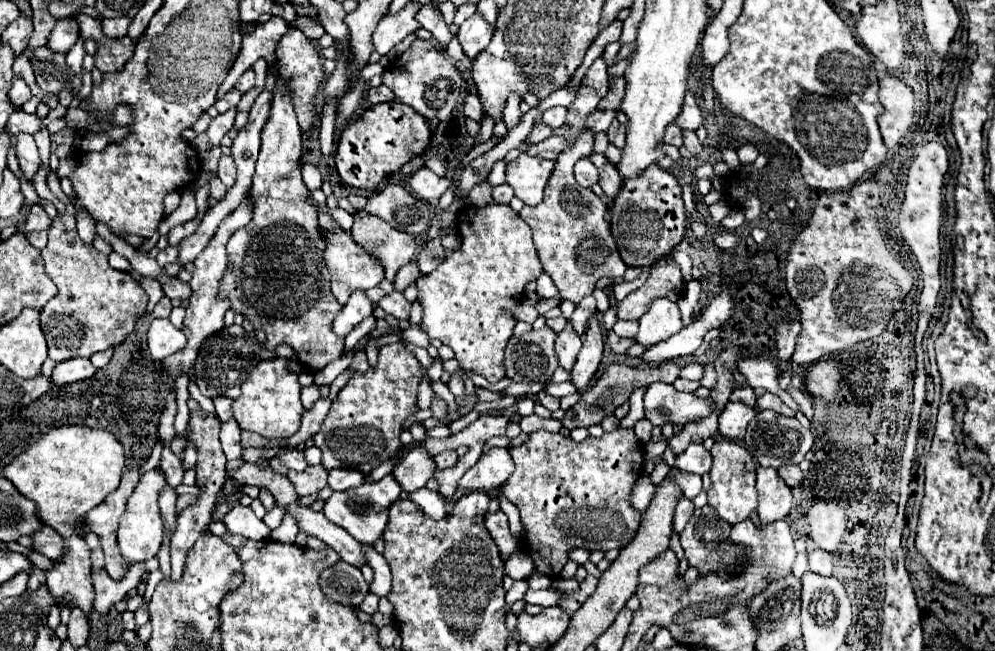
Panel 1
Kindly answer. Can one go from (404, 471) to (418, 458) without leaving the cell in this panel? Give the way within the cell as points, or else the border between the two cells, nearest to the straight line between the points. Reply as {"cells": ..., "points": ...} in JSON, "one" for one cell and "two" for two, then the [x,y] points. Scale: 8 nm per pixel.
{"cells":"one","points":[[415,470]]}

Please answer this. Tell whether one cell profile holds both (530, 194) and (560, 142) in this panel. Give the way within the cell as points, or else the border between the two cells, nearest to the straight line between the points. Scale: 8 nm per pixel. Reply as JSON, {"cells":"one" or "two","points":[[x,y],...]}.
{"cells":"two","points":[[526,152],[528,155],[543,157],[544,159],[552,160],[553,162],[555,162]]}

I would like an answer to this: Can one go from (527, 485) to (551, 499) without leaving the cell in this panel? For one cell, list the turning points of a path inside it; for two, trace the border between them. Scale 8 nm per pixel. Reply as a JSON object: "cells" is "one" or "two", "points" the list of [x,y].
{"cells":"one","points":[[539,492]]}

